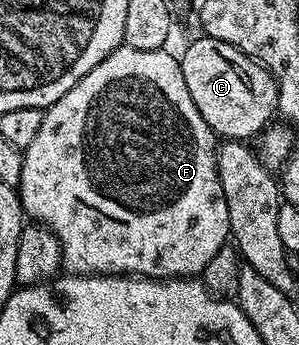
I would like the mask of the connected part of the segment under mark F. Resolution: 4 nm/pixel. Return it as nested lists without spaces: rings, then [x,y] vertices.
[[[120,45],[118,49],[113,50],[105,59],[101,59],[101,63],[97,67],[93,67],[93,71],[89,71],[85,76],[77,82],[73,87],[69,87],[69,91],[65,91],[65,95],[61,95],[61,99],[57,99],[57,103],[48,105],[43,119],[41,128],[37,131],[37,135],[33,138],[33,143],[29,143],[29,147],[23,150],[23,166],[21,167],[21,183],[17,187],[19,201],[23,205],[24,214],[32,222],[51,229],[57,239],[61,243],[61,251],[63,252],[62,268],[68,274],[78,275],[80,277],[89,277],[98,275],[101,277],[118,277],[120,275],[134,275],[136,277],[153,277],[156,279],[166,279],[168,277],[185,277],[194,278],[196,275],[202,274],[205,263],[209,263],[209,259],[213,259],[213,255],[217,255],[217,251],[221,251],[221,247],[228,244],[231,236],[231,228],[229,227],[229,207],[225,203],[225,191],[221,191],[221,179],[217,175],[217,159],[215,158],[215,150],[217,148],[217,138],[212,133],[209,123],[205,123],[205,119],[201,119],[201,111],[197,111],[197,106],[193,104],[193,99],[189,95],[189,87],[185,87],[185,75],[181,75],[181,67],[179,66],[179,57],[176,54],[167,53],[166,48],[157,51],[137,51],[128,45]]]

